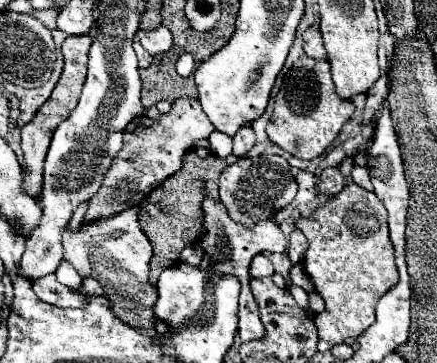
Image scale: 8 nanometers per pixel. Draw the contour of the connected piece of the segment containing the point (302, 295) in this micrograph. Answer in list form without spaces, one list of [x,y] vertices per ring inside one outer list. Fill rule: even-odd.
[[[292,285],[292,287],[290,287],[290,295],[296,299],[296,303],[298,303],[298,305],[308,313],[308,315],[312,315],[310,309],[308,309],[308,293],[306,293],[302,287]]]

